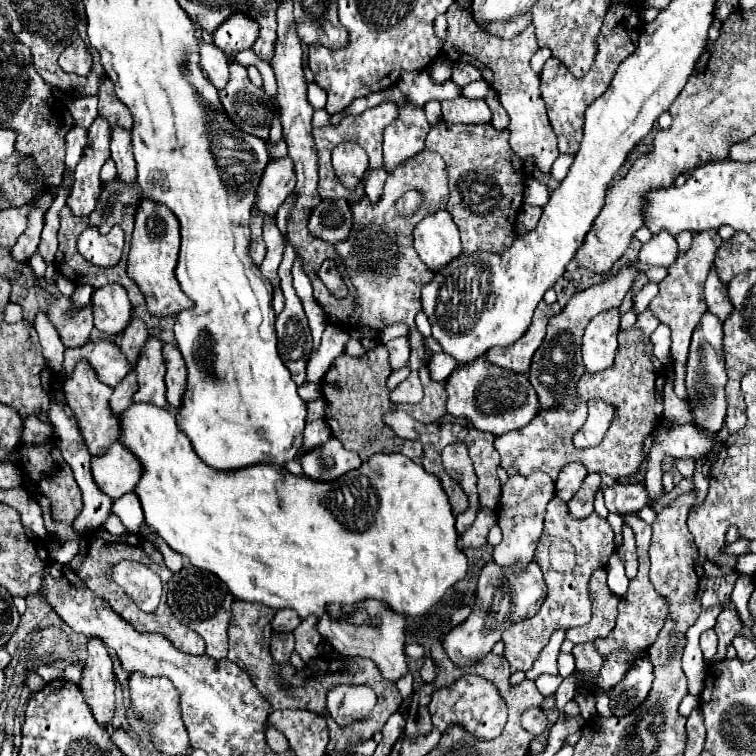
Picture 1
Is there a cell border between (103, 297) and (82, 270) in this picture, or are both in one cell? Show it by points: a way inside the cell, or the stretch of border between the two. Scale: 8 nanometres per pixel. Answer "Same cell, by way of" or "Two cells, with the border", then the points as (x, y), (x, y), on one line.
Two cells, with the border (91, 290), (102, 288), (107, 286), (107, 284), (120, 284), (126, 290), (126, 295), (128, 295), (134, 309)

